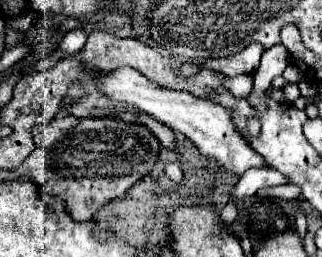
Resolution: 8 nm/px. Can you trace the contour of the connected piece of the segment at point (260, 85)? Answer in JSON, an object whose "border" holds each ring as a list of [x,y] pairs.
{"border":[[[276,43],[276,45],[272,45],[268,51],[262,53],[260,67],[258,67],[256,75],[254,75],[254,89],[252,89],[252,93],[250,93],[250,103],[252,103],[254,107],[260,107],[260,111],[262,111],[262,107],[264,107],[264,103],[262,103],[262,99],[260,99],[262,93],[270,87],[270,81],[272,81],[276,75],[282,75],[282,71],[286,69],[288,61],[290,61],[290,57],[288,57],[288,51],[286,51],[286,47],[284,47],[282,43]]]}

